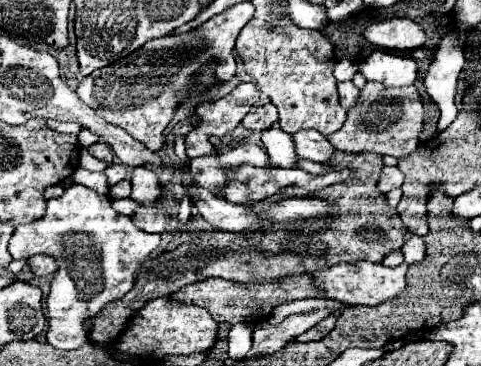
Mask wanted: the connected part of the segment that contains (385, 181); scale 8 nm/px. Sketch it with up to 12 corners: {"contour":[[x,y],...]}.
{"contour":[[382,167],[382,193],[400,187],[404,175],[398,167]]}

